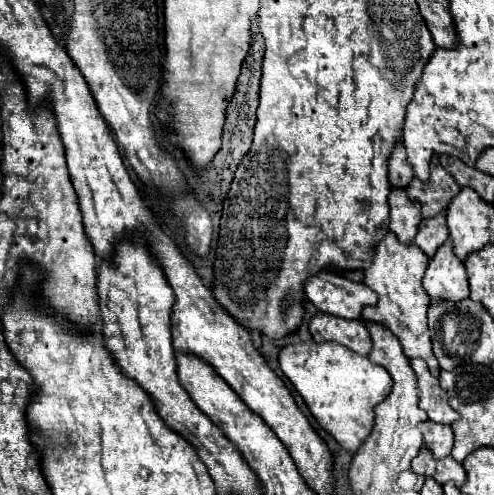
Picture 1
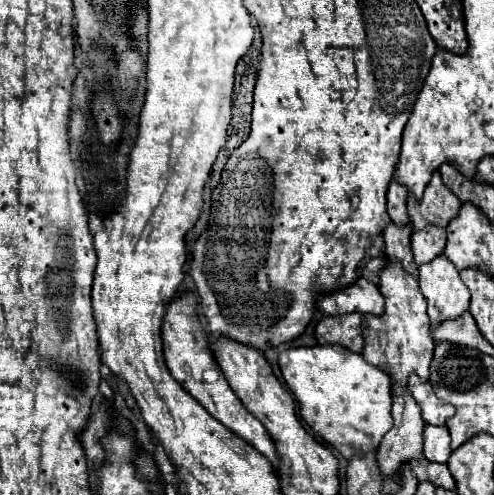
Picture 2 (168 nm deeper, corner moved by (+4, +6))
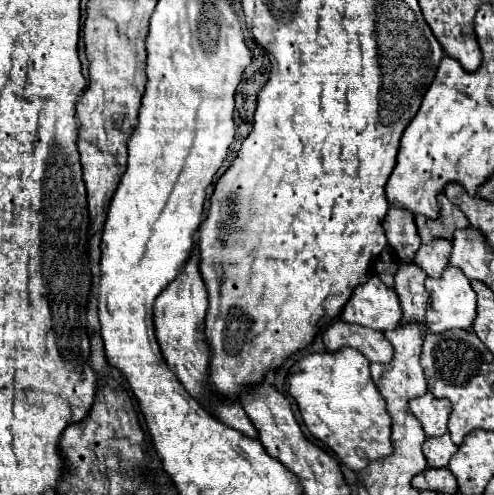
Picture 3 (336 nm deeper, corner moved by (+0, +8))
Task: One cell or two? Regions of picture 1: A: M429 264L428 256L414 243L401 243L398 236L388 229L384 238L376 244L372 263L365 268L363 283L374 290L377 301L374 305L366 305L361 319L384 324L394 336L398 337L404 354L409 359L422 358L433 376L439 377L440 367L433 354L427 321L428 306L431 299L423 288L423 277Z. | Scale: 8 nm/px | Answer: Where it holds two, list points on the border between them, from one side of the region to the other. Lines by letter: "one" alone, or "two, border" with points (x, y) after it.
A: one

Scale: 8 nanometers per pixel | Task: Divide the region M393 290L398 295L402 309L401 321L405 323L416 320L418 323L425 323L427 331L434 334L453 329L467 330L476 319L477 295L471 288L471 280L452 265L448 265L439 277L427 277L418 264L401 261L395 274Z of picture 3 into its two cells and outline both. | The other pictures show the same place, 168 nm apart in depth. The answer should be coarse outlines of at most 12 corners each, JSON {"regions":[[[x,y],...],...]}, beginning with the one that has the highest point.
{"regions":[[[401,261],[393,290],[403,323],[425,323],[426,272]],[[448,265],[427,277],[427,331],[467,330],[477,295]]]}

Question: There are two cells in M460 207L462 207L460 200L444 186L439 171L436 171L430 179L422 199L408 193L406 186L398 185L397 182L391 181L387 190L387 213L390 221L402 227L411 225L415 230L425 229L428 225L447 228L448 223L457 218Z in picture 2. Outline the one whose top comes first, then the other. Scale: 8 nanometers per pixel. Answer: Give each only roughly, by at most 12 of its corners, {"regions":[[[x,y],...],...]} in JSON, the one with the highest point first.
{"regions":[[[439,171],[422,199],[412,193],[407,213],[415,230],[447,228],[460,200],[444,186]],[[391,181],[387,213],[391,223],[411,225],[406,186]]]}

